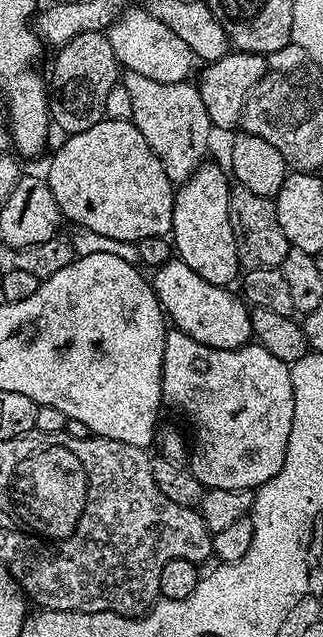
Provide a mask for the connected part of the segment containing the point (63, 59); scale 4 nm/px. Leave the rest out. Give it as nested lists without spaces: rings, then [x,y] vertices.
[[[99,30],[74,36],[74,40],[59,47],[55,54],[56,63],[52,66],[52,78],[50,74],[50,109],[55,129],[64,130],[65,135],[86,132],[86,128],[94,128],[94,124],[104,121],[106,96],[110,88],[118,84],[122,65],[116,59],[114,48],[110,48],[107,33]]]

